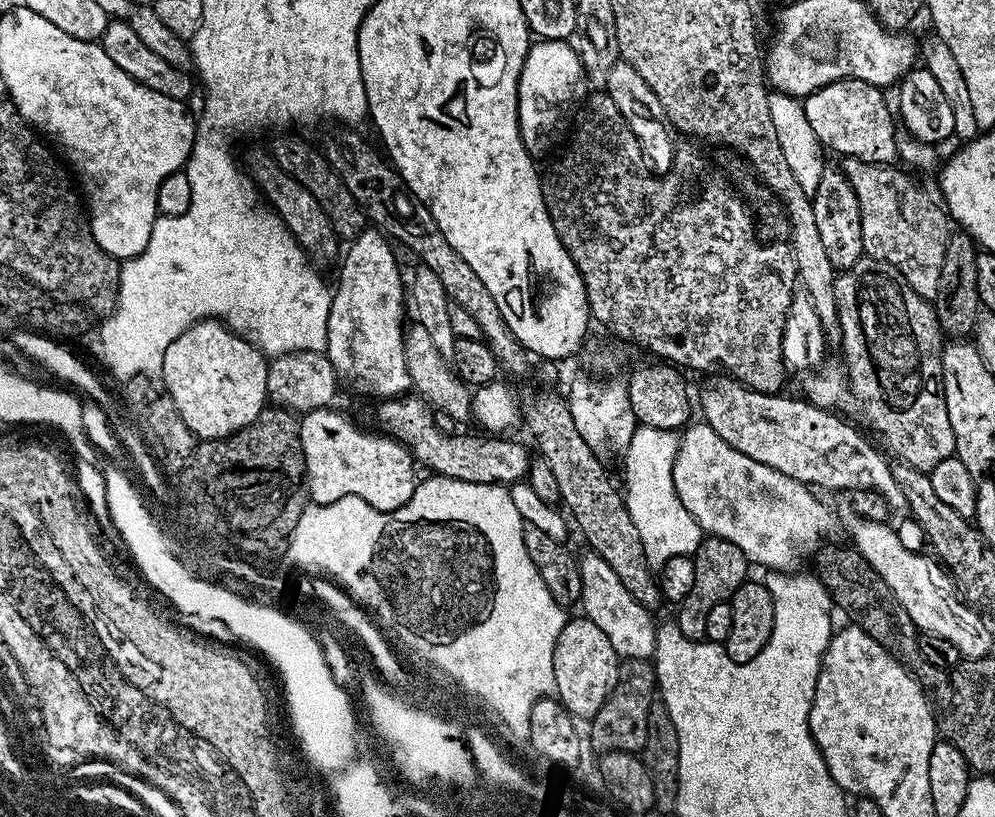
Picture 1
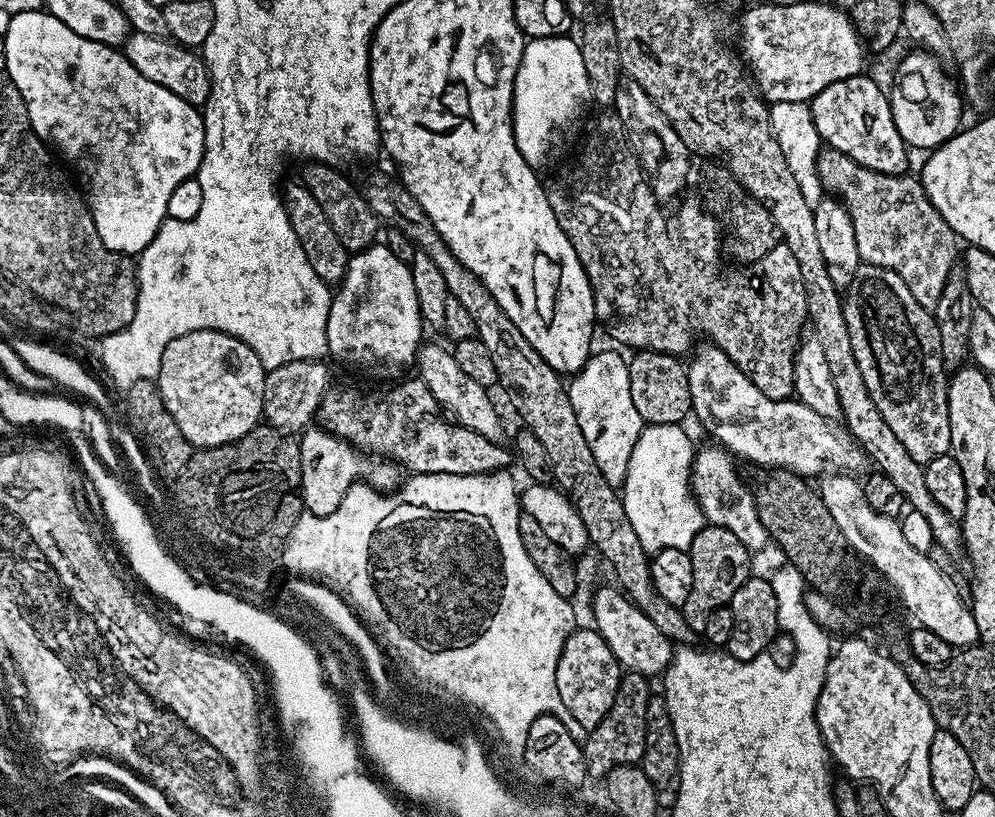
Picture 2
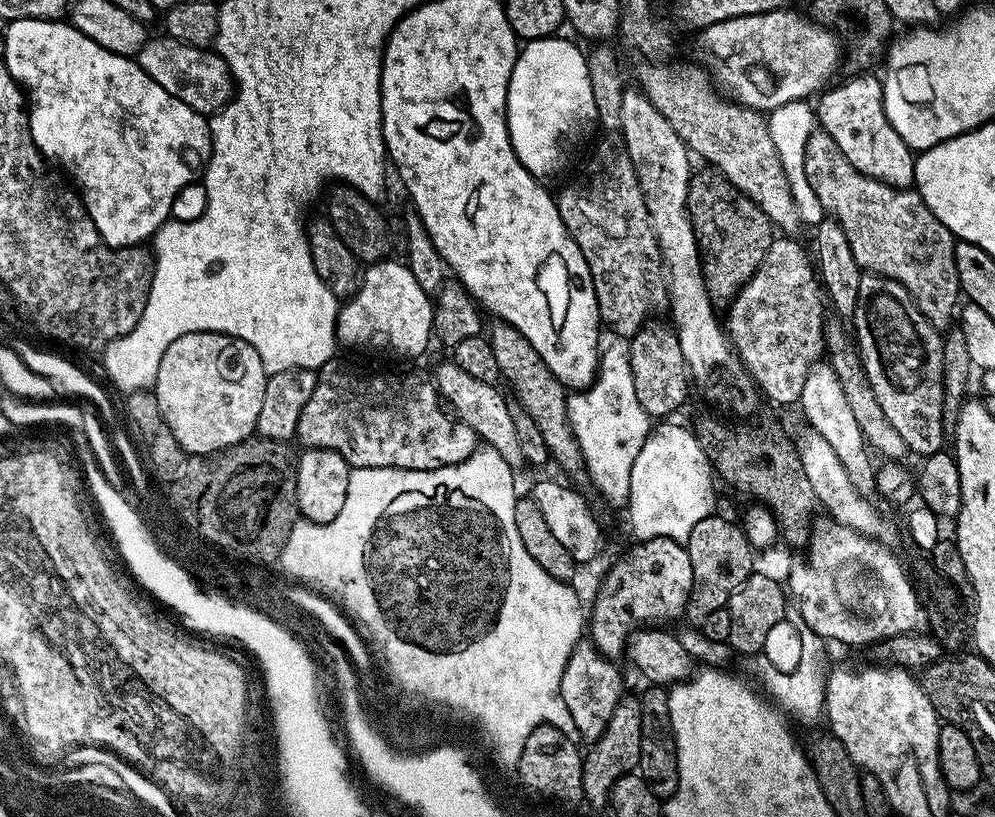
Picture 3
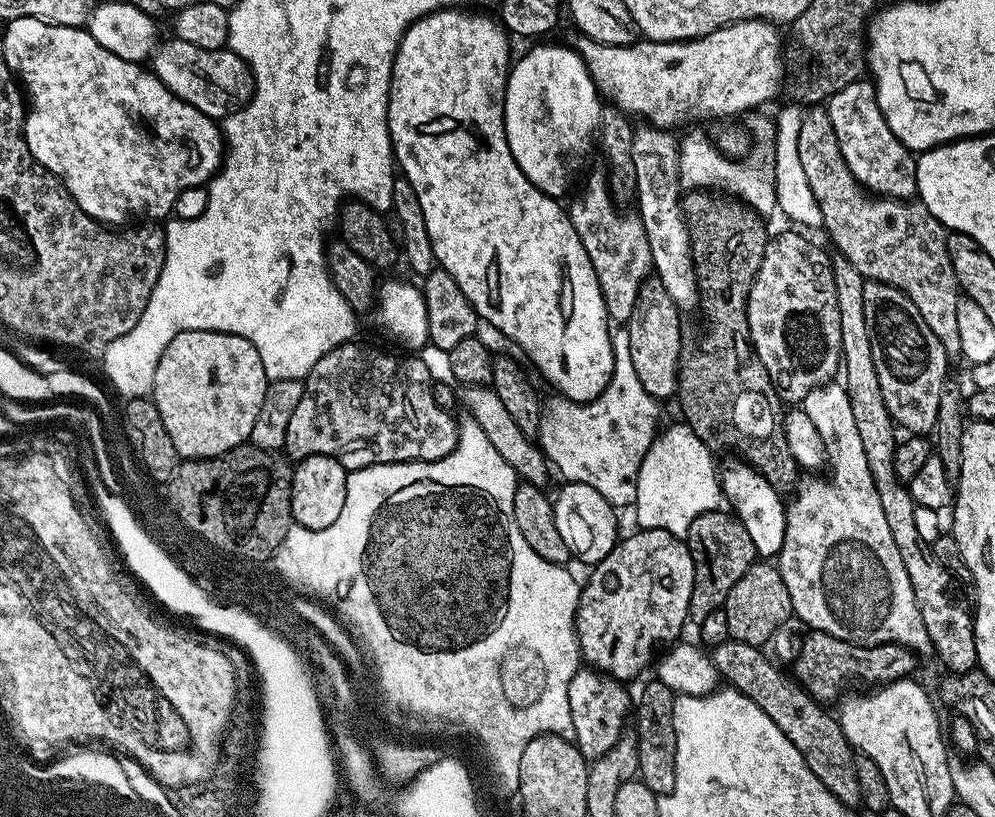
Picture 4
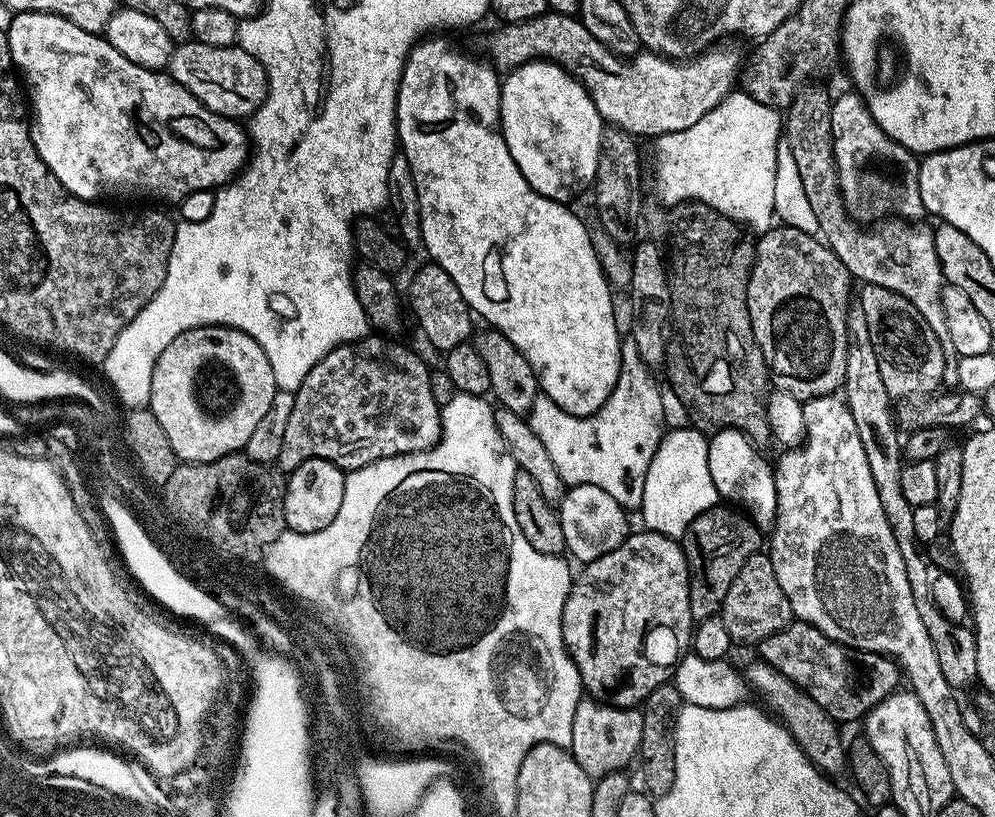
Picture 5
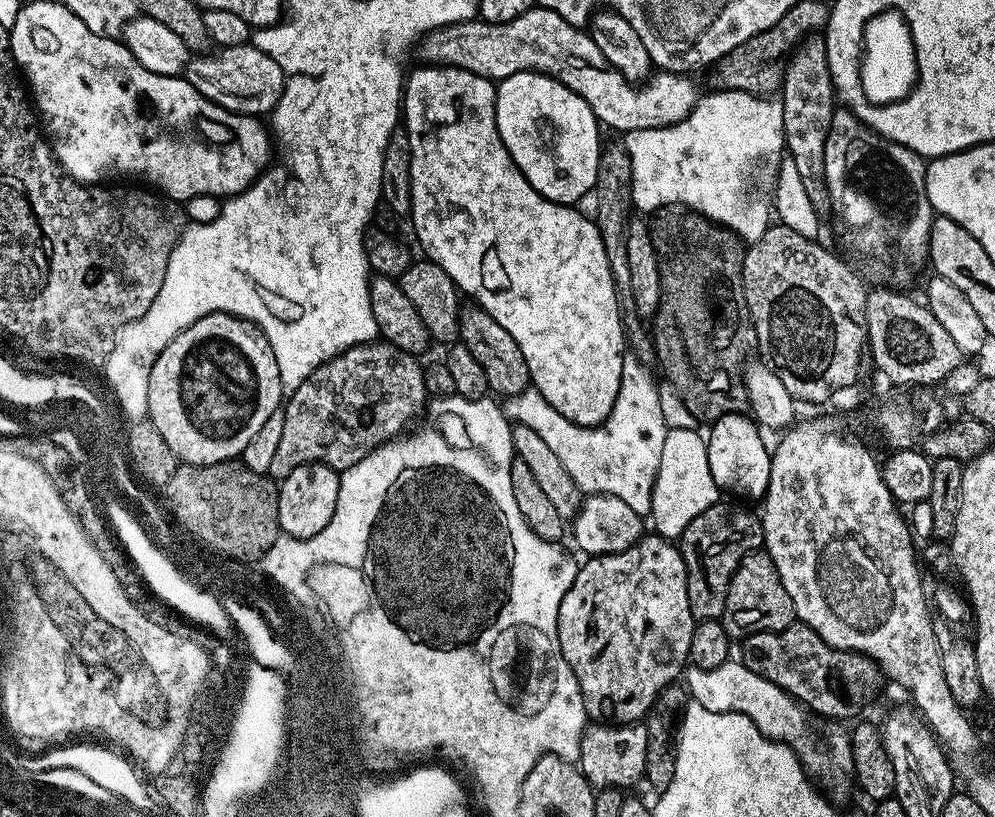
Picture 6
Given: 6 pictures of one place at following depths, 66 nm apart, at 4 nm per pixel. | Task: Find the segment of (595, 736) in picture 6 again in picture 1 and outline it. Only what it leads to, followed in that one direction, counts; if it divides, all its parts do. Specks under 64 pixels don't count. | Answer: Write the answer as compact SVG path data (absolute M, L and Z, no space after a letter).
M583 614L577 616L577 620L565 622L554 646L555 695L573 716L591 718L598 714L614 690L620 678L622 660L617 656L614 646L610 646L610 638L606 638L606 634L602 634L592 620Z

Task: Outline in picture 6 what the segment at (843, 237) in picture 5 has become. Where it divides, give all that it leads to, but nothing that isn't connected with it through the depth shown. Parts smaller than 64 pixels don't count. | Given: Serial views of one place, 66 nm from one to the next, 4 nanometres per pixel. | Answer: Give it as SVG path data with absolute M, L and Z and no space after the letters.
M823 35L805 36L804 41L789 56L779 99L782 102L784 146L787 155L802 177L802 187L810 198L810 206L814 206L820 217L827 217L831 213L832 203L826 186L826 134L838 107L838 97L836 88L832 85Z

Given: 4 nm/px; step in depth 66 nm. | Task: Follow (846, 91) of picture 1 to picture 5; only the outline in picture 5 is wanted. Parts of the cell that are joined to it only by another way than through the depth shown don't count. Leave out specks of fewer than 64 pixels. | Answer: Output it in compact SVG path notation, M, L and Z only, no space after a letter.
M847 91L833 99L830 126L838 186L849 216L857 222L879 222L891 216L919 221L925 211L917 153L885 134L883 123L868 109L861 93Z

